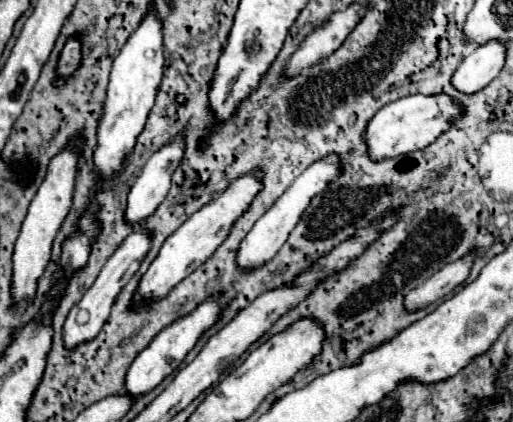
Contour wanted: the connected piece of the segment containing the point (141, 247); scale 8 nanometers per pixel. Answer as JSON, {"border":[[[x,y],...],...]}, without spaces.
{"border":[[[142,230],[142,232],[134,232],[130,234],[122,246],[114,252],[114,256],[110,256],[110,260],[106,262],[106,266],[102,268],[102,272],[98,274],[96,282],[86,290],[86,294],[82,296],[82,300],[70,310],[68,318],[66,318],[66,324],[64,324],[64,348],[66,350],[74,350],[78,348],[80,344],[86,344],[90,340],[94,340],[98,336],[98,332],[102,330],[104,322],[108,320],[108,314],[110,314],[110,308],[118,296],[118,292],[122,290],[122,286],[130,280],[130,276],[138,270],[140,262],[144,260],[146,252],[150,250],[150,238],[148,234]]]}

